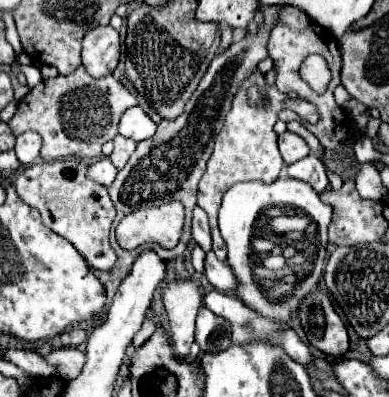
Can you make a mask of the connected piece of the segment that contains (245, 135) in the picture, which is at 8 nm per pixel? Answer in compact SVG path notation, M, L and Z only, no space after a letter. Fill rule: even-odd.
M255 71L239 89L239 93L233 99L233 107L225 117L225 125L219 131L217 139L215 139L215 151L211 155L211 159L207 161L207 171L203 173L201 181L199 181L199 191L197 191L197 205L209 215L209 225L211 225L211 239L213 239L213 251L217 255L217 259L227 259L227 247L225 241L219 233L217 227L217 211L221 205L221 197L225 195L225 191L239 183L239 181L251 181L251 179L259 179L265 183L271 183L279 177L281 167L283 167L283 159L281 153L277 149L277 137L273 131L273 125L277 121L277 113L281 109L291 108L295 111L301 120L307 123L317 123L319 115L317 115L317 107L301 97L289 99L287 95L279 93L277 87L269 87L265 83L265 77ZM257 85L259 91L265 97L265 105L263 107L255 107L249 103L249 87Z

